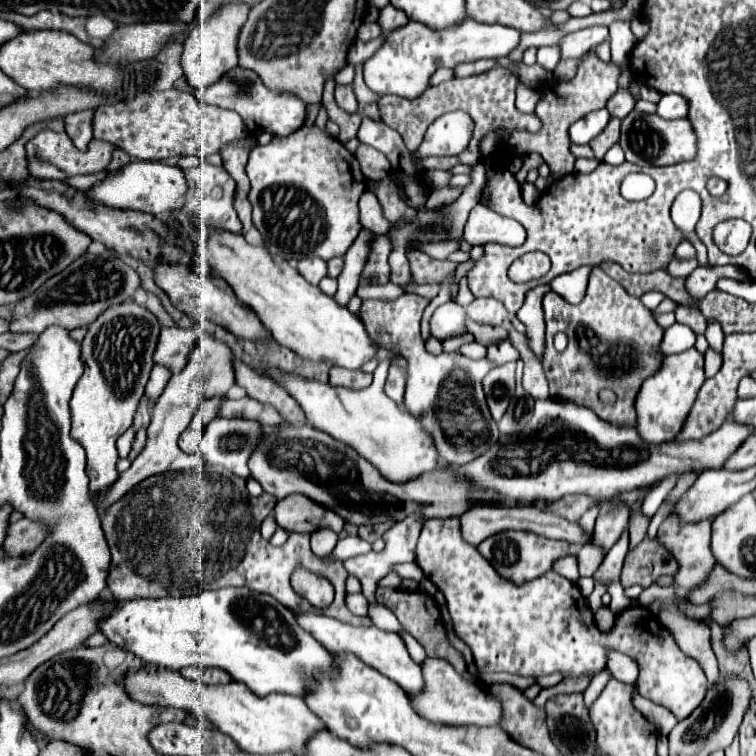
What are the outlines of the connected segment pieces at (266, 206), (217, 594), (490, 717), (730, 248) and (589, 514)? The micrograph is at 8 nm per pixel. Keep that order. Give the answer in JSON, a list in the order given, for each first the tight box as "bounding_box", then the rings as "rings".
[{"bounding_box":[246,126,366,262],"rings":[[[302,126],[286,138],[274,136],[266,146],[256,146],[250,152],[246,174],[252,182],[248,198],[253,208],[254,226],[260,234],[266,234],[266,250],[270,254],[276,254],[288,262],[298,262],[302,258],[330,260],[344,256],[362,230],[358,222],[358,198],[366,190],[366,178],[360,172],[354,154],[318,126]]]},{"bounding_box":[100,588,332,696],"rings":[[[220,588],[220,590],[204,590],[196,596],[182,596],[182,598],[172,598],[172,596],[166,596],[166,598],[160,598],[160,600],[152,600],[152,598],[136,598],[136,600],[112,600],[114,602],[114,610],[110,614],[106,614],[102,620],[100,620],[100,632],[108,638],[108,642],[132,652],[134,656],[138,656],[142,662],[146,664],[154,664],[154,666],[162,666],[162,668],[170,668],[170,670],[182,670],[186,666],[200,666],[200,668],[208,668],[208,666],[216,666],[216,668],[222,668],[226,670],[236,682],[244,682],[254,694],[258,696],[266,696],[266,694],[272,694],[272,692],[284,692],[284,694],[294,694],[294,696],[304,696],[306,694],[306,676],[308,672],[312,672],[314,668],[320,668],[320,670],[328,670],[330,664],[332,664],[332,656],[328,650],[324,650],[324,646],[320,646],[308,632],[304,632],[298,624],[296,624],[296,618],[292,616],[292,610],[282,606],[280,602],[276,602],[272,596],[268,594],[258,594],[258,592],[252,592],[248,588]]]},{"bounding_box":[408,658,502,726],"rings":[[[424,658],[420,662],[422,674],[424,674],[424,688],[422,692],[408,696],[412,708],[440,724],[452,724],[452,726],[464,726],[464,724],[476,724],[476,726],[498,726],[502,718],[500,702],[472,676],[468,674],[456,674],[456,670],[444,660],[444,658]]]},{"bounding_box":[714,220,750,256],"rings":[[[728,220],[720,222],[714,230],[714,242],[716,246],[728,254],[728,256],[738,256],[746,250],[750,240],[750,224],[744,220]]]},{"bounding_box":[580,502,600,530],"rings":[[[600,502],[594,506],[594,508],[590,508],[590,510],[586,510],[584,514],[582,514],[582,518],[580,518],[580,526],[584,526],[584,530],[594,530],[594,522],[596,522],[596,516],[598,516],[598,512],[600,512]]]}]

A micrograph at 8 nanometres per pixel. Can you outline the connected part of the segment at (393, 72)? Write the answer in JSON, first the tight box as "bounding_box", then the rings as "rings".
{"bounding_box":[364,18,520,100],"rings":[[[472,18],[454,26],[434,30],[420,22],[410,22],[390,34],[382,48],[364,64],[364,80],[378,96],[394,94],[406,100],[420,98],[430,86],[430,76],[438,68],[454,68],[462,62],[474,62],[480,58],[502,58],[518,46],[520,32],[500,24],[480,24]]]}

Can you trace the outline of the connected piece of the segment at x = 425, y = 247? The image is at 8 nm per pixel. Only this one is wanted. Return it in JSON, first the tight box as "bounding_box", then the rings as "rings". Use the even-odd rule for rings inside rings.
{"bounding_box":[418,240,460,260],"rings":[[[444,240],[444,242],[426,242],[426,244],[418,244],[418,250],[422,250],[424,254],[438,258],[438,260],[446,260],[452,252],[460,250],[460,242],[458,240]]]}

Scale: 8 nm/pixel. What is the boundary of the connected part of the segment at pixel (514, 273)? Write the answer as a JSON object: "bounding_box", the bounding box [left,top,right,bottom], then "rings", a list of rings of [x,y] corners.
{"bounding_box":[508,251,550,282],"rings":[[[535,251],[515,260],[508,270],[508,276],[515,282],[527,282],[544,276],[550,268],[550,258],[543,252]]]}

